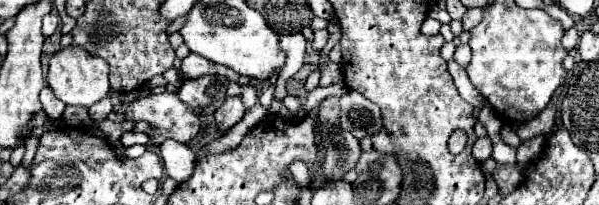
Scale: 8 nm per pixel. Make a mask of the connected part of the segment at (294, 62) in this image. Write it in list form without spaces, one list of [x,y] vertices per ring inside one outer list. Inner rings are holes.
[[[291,33],[291,35],[281,37],[281,49],[287,53],[287,61],[285,61],[285,69],[277,77],[277,83],[281,83],[281,87],[285,87],[287,79],[293,77],[303,65],[307,41],[305,41],[303,33]]]

